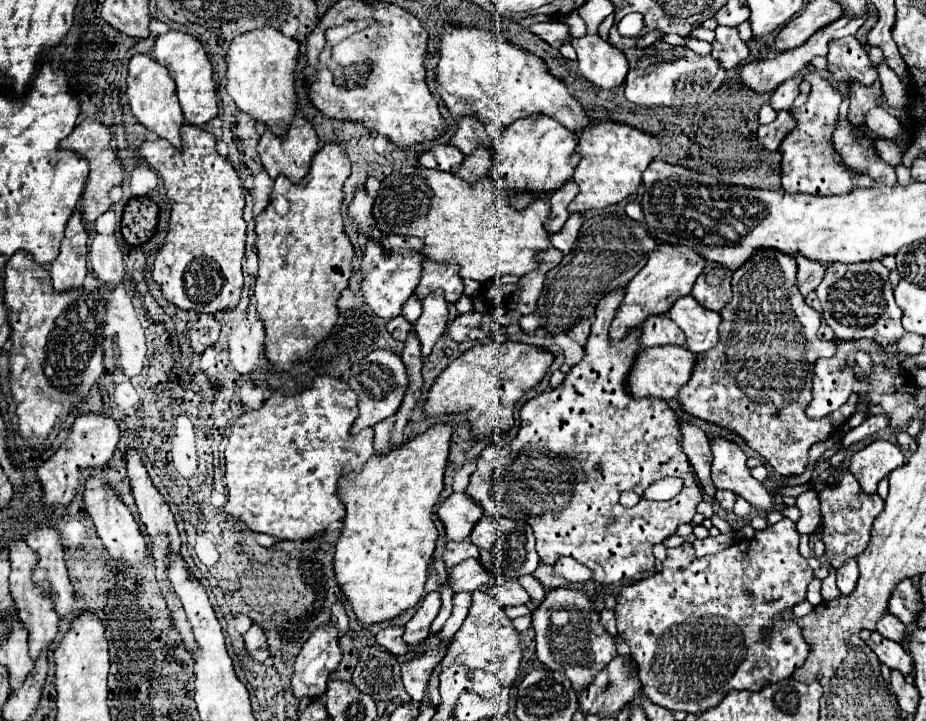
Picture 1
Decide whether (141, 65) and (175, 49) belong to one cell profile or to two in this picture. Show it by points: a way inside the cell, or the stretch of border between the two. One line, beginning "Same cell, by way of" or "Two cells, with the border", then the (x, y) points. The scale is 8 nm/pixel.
Two cells, with the border (151, 55), (154, 60), (157, 60), (169, 72), (171, 79), (175, 82), (176, 92), (186, 124)

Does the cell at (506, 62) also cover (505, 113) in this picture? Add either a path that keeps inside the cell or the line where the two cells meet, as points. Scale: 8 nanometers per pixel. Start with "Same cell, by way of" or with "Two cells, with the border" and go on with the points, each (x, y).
Same cell, by way of (510, 88)

